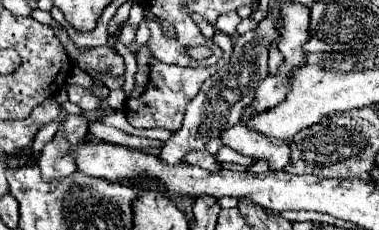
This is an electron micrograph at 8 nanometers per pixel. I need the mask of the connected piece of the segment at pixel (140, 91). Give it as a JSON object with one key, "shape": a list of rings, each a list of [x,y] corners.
{"shape":[[[215,33],[213,43],[217,47],[221,47],[223,57],[211,65],[211,67],[179,67],[179,65],[167,65],[161,63],[157,59],[153,59],[149,55],[149,51],[143,47],[137,53],[137,83],[135,83],[135,91],[133,95],[127,99],[125,103],[125,115],[129,119],[129,123],[137,129],[153,129],[153,127],[161,127],[161,129],[169,129],[171,133],[175,133],[181,127],[183,115],[185,115],[185,105],[199,93],[199,87],[203,85],[205,79],[209,79],[215,71],[219,71],[223,65],[227,65],[233,45],[231,45],[231,37],[225,33]]]}

